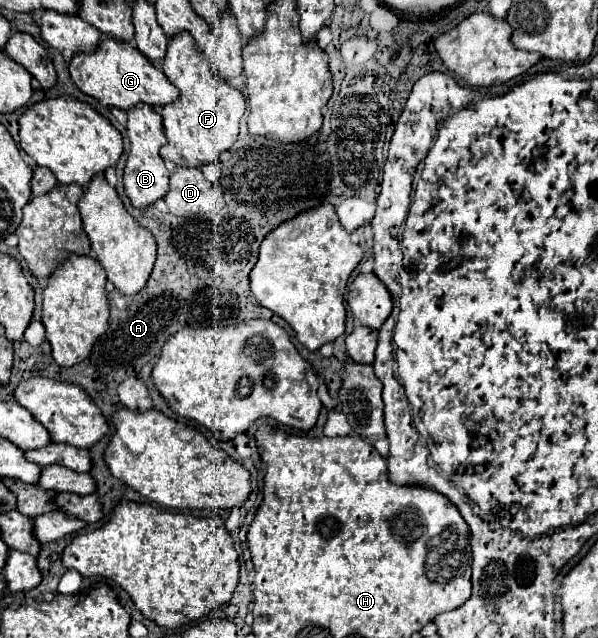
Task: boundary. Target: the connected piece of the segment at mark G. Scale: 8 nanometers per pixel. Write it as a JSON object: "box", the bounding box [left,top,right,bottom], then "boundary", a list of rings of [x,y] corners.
{"box":[69,36,179,110],"boundary":[[[101,36],[101,48],[97,48],[93,56],[73,56],[69,72],[73,82],[85,94],[97,98],[105,106],[117,106],[121,110],[129,110],[139,102],[147,102],[157,108],[177,100],[179,96],[177,88],[169,84],[169,78],[163,74],[159,64],[153,64],[135,46],[121,44],[121,40],[113,40],[111,36]]]}

